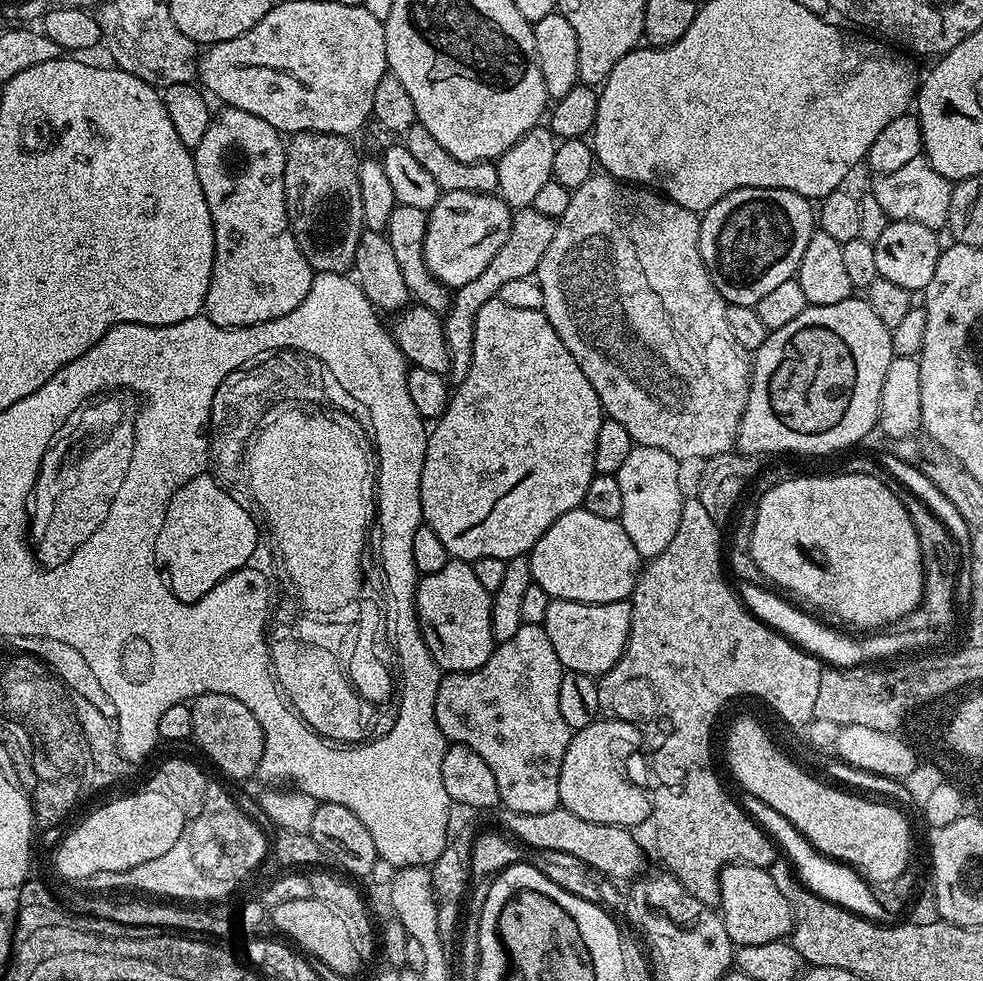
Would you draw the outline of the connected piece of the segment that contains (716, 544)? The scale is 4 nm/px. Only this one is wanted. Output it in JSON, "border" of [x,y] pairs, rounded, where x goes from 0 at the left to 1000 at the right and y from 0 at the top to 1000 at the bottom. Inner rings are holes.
{"border":[[[710,508],[697,509],[694,528],[690,540],[686,540],[686,548],[682,548],[682,557],[652,578],[641,609],[643,633],[639,657],[625,680],[608,693],[608,720],[615,731],[636,734],[649,745],[659,746],[655,754],[663,754],[663,758],[675,758],[680,750],[692,750],[692,754],[700,754],[700,767],[712,771],[712,799],[704,795],[704,799],[680,799],[680,803],[662,800],[661,841],[667,847],[667,869],[675,880],[672,882],[694,899],[710,919],[721,924],[732,920],[732,889],[738,881],[781,885],[791,876],[791,864],[784,853],[748,814],[741,812],[740,805],[728,792],[728,783],[724,780],[724,741],[728,738],[728,729],[752,709],[770,709],[803,738],[803,743],[809,744],[830,732],[832,699],[839,683],[832,670],[818,665],[797,645],[757,621],[756,614],[737,592],[739,579],[734,574],[732,542],[733,535],[722,528],[718,516],[714,516]]]}

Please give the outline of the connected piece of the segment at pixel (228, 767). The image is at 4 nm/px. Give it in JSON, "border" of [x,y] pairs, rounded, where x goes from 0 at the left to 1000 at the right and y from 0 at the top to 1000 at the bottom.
{"border":[[[205,707],[194,715],[195,727],[197,728],[197,744],[195,749],[198,757],[203,757],[203,762],[229,787],[232,791],[237,791],[240,795],[248,795],[251,791],[259,792],[264,785],[267,769],[269,768],[269,749],[267,740],[262,740],[262,732],[242,712],[234,707]]]}

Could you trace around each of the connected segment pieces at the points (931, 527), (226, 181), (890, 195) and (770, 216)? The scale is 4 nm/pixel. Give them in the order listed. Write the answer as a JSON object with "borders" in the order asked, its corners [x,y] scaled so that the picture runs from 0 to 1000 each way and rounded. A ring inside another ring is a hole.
{"borders":[[[[908,487],[902,490],[902,494],[905,501],[914,508],[914,512],[918,512],[918,516],[922,516],[922,524],[926,524],[926,528],[930,532],[930,540],[934,544],[934,557],[936,558],[938,569],[940,570],[940,610],[936,613],[936,619],[931,620],[922,630],[924,641],[922,641],[921,644],[918,644],[918,642],[907,642],[907,652],[903,652],[903,656],[899,656],[899,665],[907,665],[911,670],[915,670],[917,667],[931,666],[933,664],[931,661],[940,661],[936,663],[951,662],[948,660],[950,660],[955,652],[963,650],[964,643],[968,640],[968,631],[972,630],[973,626],[975,627],[975,620],[969,613],[975,580],[975,570],[973,571],[975,558],[972,551],[968,550],[968,546],[963,542],[962,536],[958,534],[955,528],[952,527],[922,494],[916,493],[915,490]]],[[[229,109],[224,113],[228,114],[217,117],[205,145],[197,152],[201,186],[205,186],[205,198],[218,230],[218,271],[207,321],[227,334],[249,334],[295,320],[311,304],[319,278],[293,231],[289,205],[291,147],[286,136],[275,124],[250,116],[250,112]]],[[[939,158],[930,161],[930,165],[922,165],[922,169],[909,173],[909,177],[892,178],[890,182],[887,200],[892,210],[903,219],[904,225],[938,226],[938,230],[949,234],[959,233],[963,229],[969,185],[958,181],[958,177],[954,177],[954,173],[950,173]]],[[[756,192],[739,198],[712,220],[714,267],[734,304],[741,310],[768,312],[783,296],[807,284],[814,276],[816,258],[828,235],[828,208],[799,192]]]]}

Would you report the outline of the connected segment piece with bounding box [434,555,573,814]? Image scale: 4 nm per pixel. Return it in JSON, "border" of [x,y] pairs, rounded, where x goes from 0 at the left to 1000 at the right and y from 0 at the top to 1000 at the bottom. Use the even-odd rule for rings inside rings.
{"border":[[[524,567],[517,572],[515,586],[505,603],[499,604],[498,642],[505,657],[498,671],[481,685],[457,685],[449,688],[446,707],[442,712],[442,732],[453,755],[473,758],[498,781],[503,797],[507,797],[509,820],[516,827],[527,830],[555,830],[555,826],[570,823],[568,797],[572,789],[572,773],[576,773],[583,743],[576,740],[572,724],[568,724],[568,699],[576,682],[568,675],[555,642],[547,636],[531,634],[531,609],[541,593],[537,567]]]}

